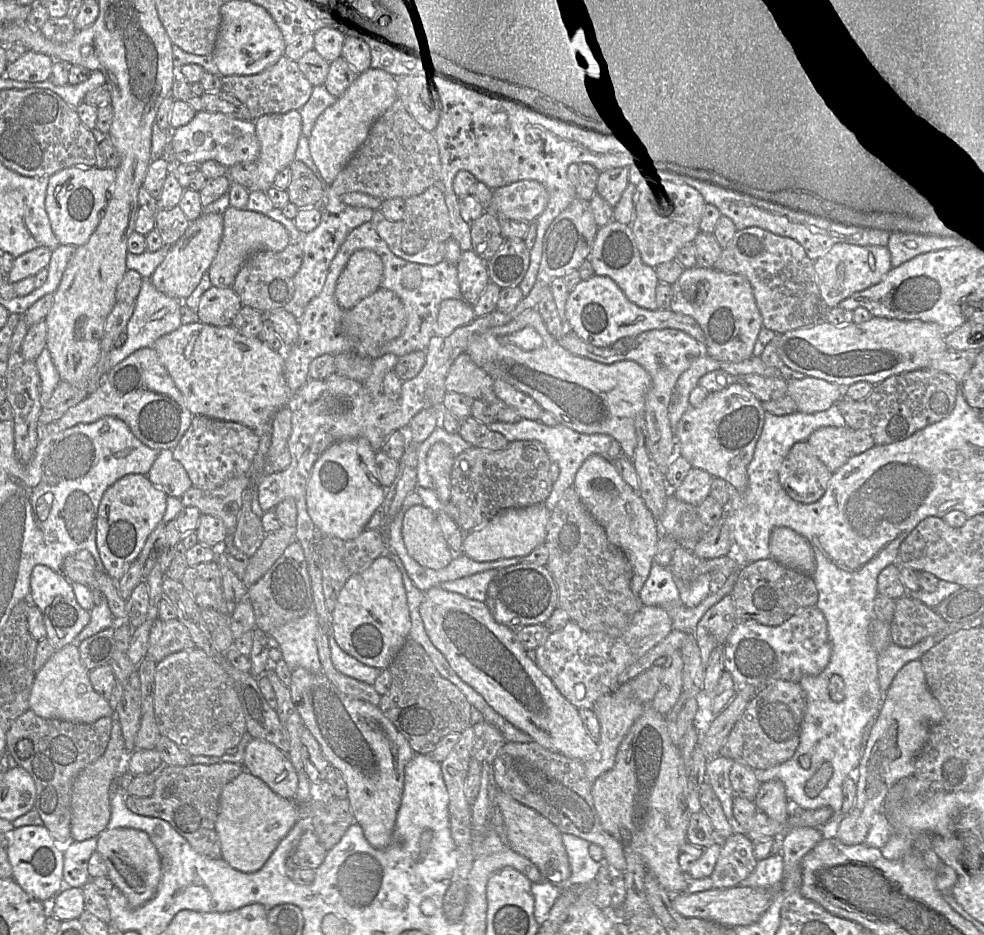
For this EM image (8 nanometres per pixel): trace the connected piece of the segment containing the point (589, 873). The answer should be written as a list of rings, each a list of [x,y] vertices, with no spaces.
[[[562,834],[561,838],[571,870],[567,885],[588,884],[596,877],[604,862],[596,862],[589,856],[588,841],[571,834]]]

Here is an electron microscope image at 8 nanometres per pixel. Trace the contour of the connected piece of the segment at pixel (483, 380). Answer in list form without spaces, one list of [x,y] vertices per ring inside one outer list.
[[[467,353],[459,355],[446,377],[447,392],[456,392],[479,399],[493,393],[494,379],[479,367]]]

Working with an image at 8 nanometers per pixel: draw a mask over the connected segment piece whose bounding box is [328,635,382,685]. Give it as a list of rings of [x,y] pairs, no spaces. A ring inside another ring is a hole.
[[[333,635],[328,637],[331,661],[337,671],[358,681],[373,685],[382,670],[367,666],[343,651]]]

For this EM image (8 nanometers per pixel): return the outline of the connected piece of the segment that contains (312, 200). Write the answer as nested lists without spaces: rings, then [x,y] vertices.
[[[301,161],[290,164],[290,183],[287,188],[290,203],[298,209],[317,207],[324,200],[324,185]]]

